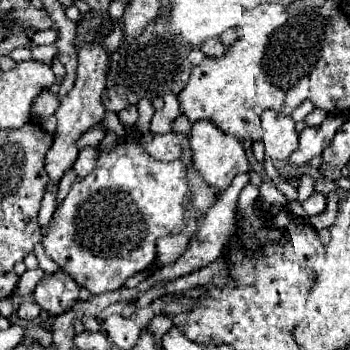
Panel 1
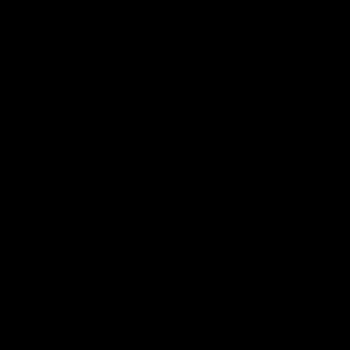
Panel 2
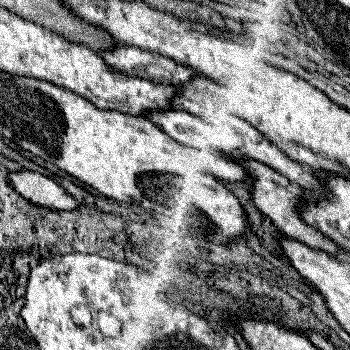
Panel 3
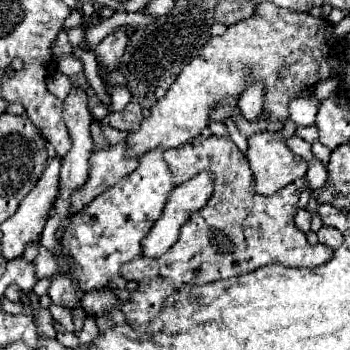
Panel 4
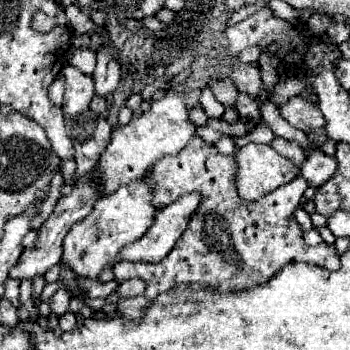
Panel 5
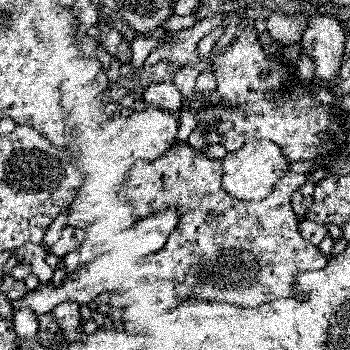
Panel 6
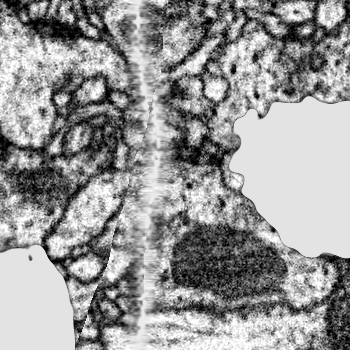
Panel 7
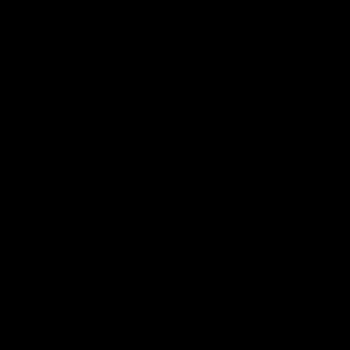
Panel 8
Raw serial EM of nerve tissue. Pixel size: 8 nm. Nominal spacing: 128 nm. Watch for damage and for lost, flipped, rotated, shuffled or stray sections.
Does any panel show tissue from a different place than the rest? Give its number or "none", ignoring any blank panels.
3

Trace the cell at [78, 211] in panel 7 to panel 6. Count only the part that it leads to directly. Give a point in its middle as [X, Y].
[122, 140]

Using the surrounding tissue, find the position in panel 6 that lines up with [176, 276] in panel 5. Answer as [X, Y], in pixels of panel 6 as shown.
[173, 268]

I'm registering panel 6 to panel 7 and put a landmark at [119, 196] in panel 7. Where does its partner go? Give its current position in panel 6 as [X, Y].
[115, 171]

